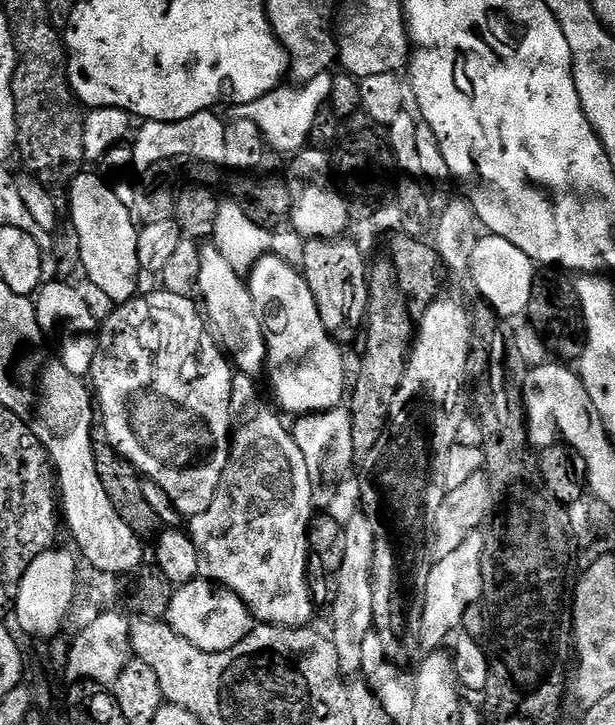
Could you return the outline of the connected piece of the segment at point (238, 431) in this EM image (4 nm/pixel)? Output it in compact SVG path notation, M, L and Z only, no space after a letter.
M243 374L233 375L232 378L232 442L228 450L228 461L220 475L220 485L214 494L214 502L202 514L191 517L190 526L186 531L192 537L197 550L198 566L200 576L210 580L221 588L228 588L246 605L249 612L257 621L266 624L277 624L280 628L302 628L309 623L312 616L312 596L308 593L310 589L310 557L308 554L308 525L312 523L314 515L314 501L312 498L312 487L310 486L310 470L306 470L306 462L302 459L302 450L298 450L298 442L294 442L289 425L279 420L281 417L274 411L273 405L268 404L260 397L256 389L257 381L251 376Z

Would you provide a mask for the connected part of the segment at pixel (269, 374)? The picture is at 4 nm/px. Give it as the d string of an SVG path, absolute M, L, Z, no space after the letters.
M276 255L263 256L257 264L253 264L251 272L246 276L254 314L260 323L260 333L264 335L266 380L272 383L272 392L276 395L274 404L281 413L289 412L292 418L299 418L315 412L328 412L331 408L341 407L345 403L350 372L348 376L347 370L344 369L344 356L340 353L343 352L341 345L332 340L326 326L322 326L318 302L314 302L314 294L310 294L310 286L303 271L297 265L295 268L294 265L287 264L282 257Z

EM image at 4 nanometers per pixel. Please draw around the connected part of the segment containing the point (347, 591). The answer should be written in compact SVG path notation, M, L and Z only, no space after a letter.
M356 510L349 520L343 521L344 545L342 546L342 566L334 578L336 597L332 600L332 632L330 639L336 647L340 671L345 674L356 674L362 668L362 642L373 631L372 626L372 567L374 566L374 526L372 519Z

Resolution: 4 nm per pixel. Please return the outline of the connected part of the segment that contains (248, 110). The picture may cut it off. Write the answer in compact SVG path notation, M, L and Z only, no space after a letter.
M327 71L299 86L281 86L275 92L267 92L254 102L243 105L243 115L255 122L269 149L295 154L309 143L308 135L314 126L314 118L318 110L329 103L333 77L333 73Z

